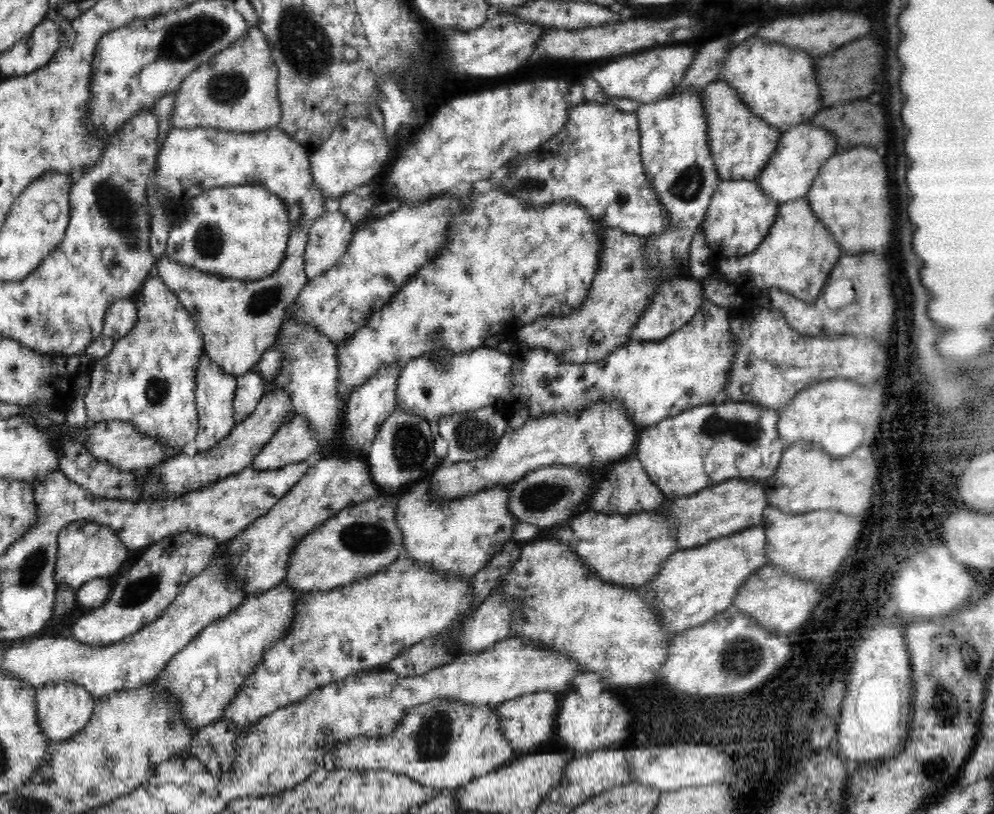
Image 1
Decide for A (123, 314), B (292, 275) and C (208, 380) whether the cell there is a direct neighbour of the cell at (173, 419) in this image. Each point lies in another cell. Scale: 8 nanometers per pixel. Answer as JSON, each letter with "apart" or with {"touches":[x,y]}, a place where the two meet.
{"A":{"touches":[135,321]},"B":{"touches":[183,306]},"C":{"touches":[194,394]}}

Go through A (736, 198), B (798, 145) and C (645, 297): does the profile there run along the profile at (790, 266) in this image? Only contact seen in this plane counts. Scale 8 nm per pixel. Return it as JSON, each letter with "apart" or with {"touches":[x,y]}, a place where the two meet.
{"A":{"touches":[766,234]},"B":{"touches":[793,200]},"C":"apart"}

